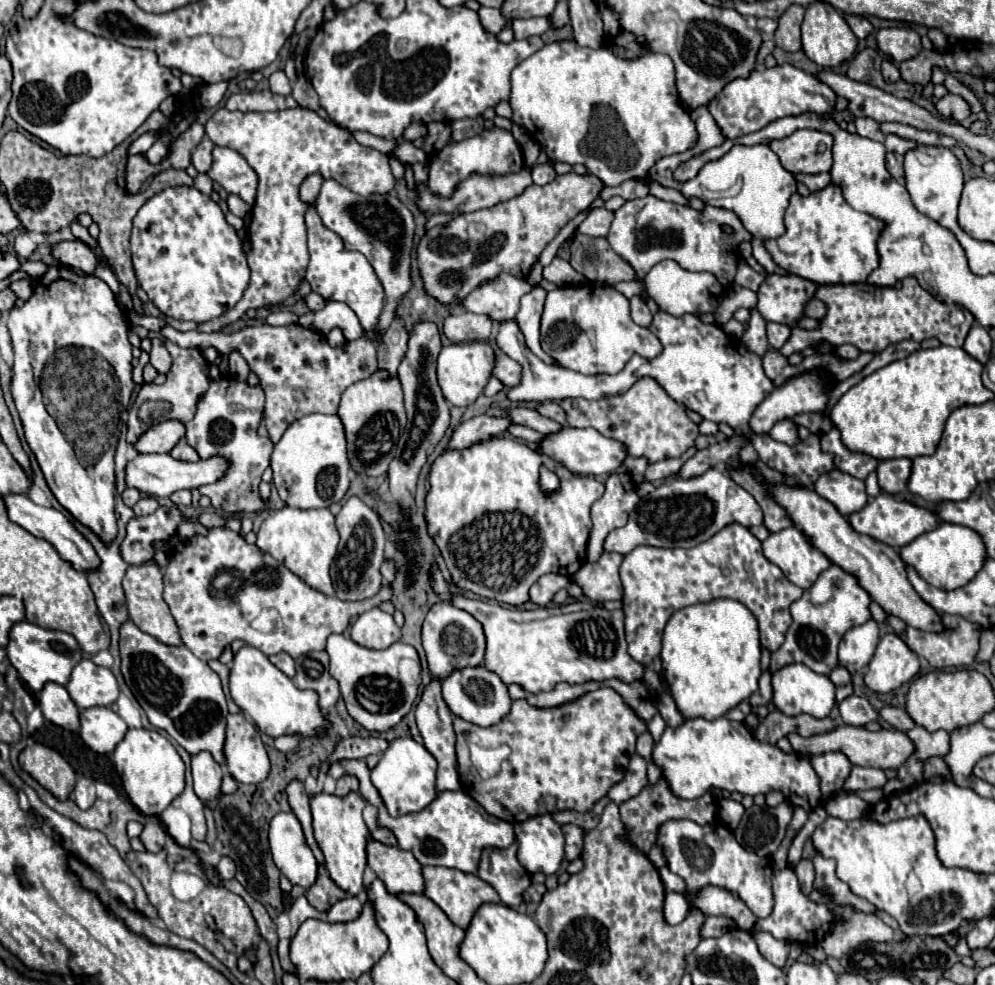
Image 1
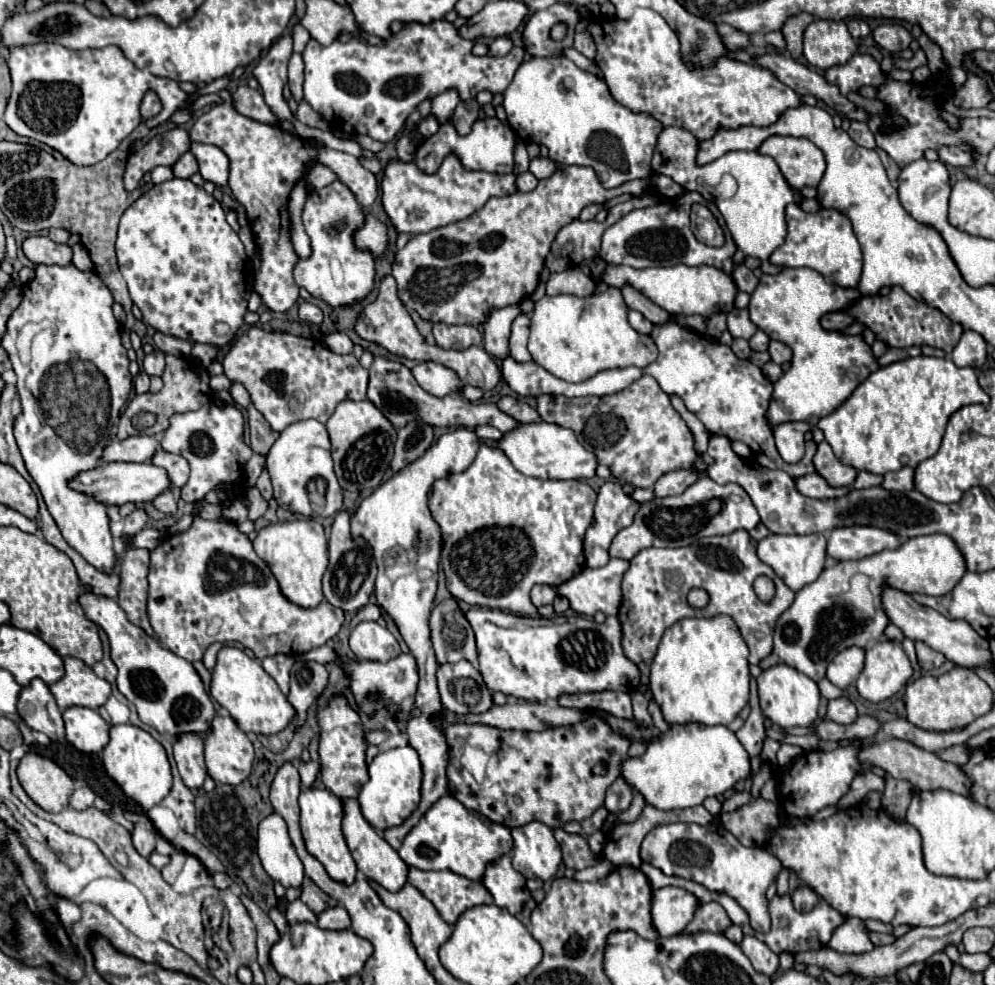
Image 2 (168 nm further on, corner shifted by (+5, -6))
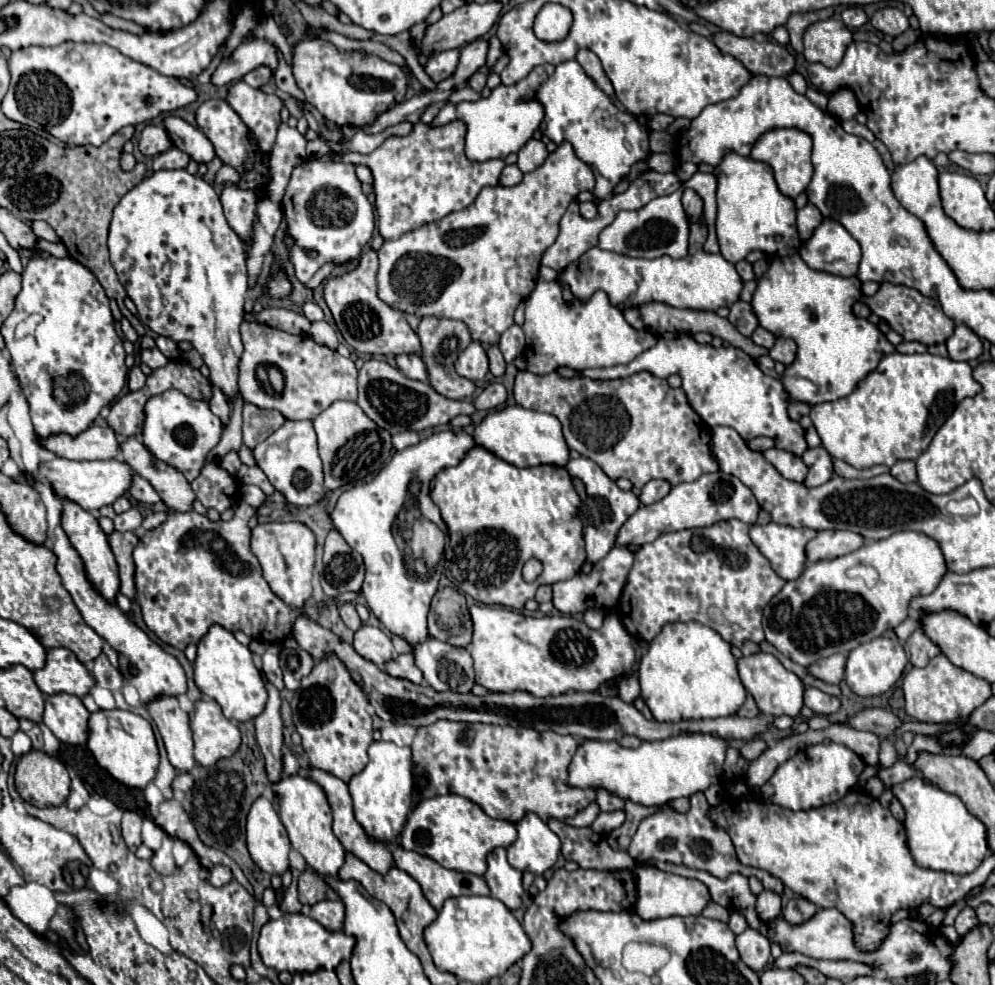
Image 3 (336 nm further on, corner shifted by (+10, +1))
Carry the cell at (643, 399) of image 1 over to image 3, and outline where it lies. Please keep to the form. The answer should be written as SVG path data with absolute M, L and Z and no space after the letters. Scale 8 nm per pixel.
M528 370L516 374L514 398L522 408L546 412L560 420L566 444L578 454L594 460L610 480L628 478L634 486L642 488L648 480L664 478L672 486L678 482L692 482L694 478L716 472L718 464L710 452L710 430L688 404L682 388L670 388L666 380L650 372L638 372L620 380L592 380L592 378L558 378L556 372L538 376Z

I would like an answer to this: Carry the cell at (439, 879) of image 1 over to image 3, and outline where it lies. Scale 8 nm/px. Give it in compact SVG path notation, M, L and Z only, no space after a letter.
M402 848L392 850L392 856L394 856L394 866L408 872L422 886L426 900L436 910L442 910L444 900L452 896L490 894L488 884L484 882L482 876L448 870L428 856L422 856L418 852L408 852Z

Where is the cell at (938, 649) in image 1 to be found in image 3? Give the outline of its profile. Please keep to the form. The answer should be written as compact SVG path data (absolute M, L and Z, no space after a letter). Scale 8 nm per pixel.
M914 630L910 634L910 638L906 640L906 650L908 650L908 658L914 666L926 666L930 662L930 658L940 654L938 646L930 638L926 638L926 634L922 630Z

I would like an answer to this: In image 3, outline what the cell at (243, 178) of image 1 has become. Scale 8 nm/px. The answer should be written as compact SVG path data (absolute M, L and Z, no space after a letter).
M170 116L164 120L164 128L168 130L174 146L184 150L186 154L190 154L190 158L194 162L210 164L216 158L214 144L196 126L190 126L182 118Z

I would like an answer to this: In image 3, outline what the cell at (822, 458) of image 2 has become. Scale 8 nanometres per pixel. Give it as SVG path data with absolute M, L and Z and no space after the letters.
M824 446L818 448L808 448L806 454L802 456L804 464L808 466L808 476L806 476L806 486L822 486L834 476L834 464L832 456Z

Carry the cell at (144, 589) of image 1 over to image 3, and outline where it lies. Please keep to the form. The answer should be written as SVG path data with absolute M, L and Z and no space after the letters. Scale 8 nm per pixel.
M112 532L108 536L110 548L116 556L118 570L120 570L120 594L134 600L136 596L136 584L134 584L134 560L132 552L138 544L138 536L134 532Z

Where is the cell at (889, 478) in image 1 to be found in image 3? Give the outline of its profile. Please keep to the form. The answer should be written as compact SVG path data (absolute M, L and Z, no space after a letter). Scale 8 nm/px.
M898 460L890 472L900 482L916 482L916 466L912 460Z

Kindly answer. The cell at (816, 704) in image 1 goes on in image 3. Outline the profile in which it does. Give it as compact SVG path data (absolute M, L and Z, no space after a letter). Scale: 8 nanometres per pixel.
M758 652L752 656L744 656L738 660L738 672L740 672L744 688L754 696L762 714L770 714L770 716L788 714L792 718L800 714L804 706L804 684L794 672L786 670L774 654Z

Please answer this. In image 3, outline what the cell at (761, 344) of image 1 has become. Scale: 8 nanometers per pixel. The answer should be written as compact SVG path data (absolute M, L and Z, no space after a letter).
M758 326L756 330L754 330L754 334L750 336L750 340L756 344L756 346L762 346L762 348L770 348L772 344L774 344L774 334L770 334L768 330L764 330L762 326Z

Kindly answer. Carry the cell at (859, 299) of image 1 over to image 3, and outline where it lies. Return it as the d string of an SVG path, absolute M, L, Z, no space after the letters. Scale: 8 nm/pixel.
M882 282L880 290L874 296L862 296L860 300L872 310L872 314L886 320L890 328L896 330L904 340L916 340L930 346L946 342L954 332L954 322L942 312L942 306L934 298L922 296L918 290L912 290L908 286Z

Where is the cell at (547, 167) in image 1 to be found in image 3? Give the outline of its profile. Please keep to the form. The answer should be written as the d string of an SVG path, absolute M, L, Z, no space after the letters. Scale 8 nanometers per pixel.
M516 164L506 166L502 170L502 176L500 176L500 186L516 186L516 184L522 182L522 176L524 174L522 174L522 170Z

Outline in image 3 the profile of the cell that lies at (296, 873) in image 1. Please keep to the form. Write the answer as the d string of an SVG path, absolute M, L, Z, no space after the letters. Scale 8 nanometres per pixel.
M262 796L254 802L246 822L246 842L256 866L282 876L290 868L290 840L272 802Z

